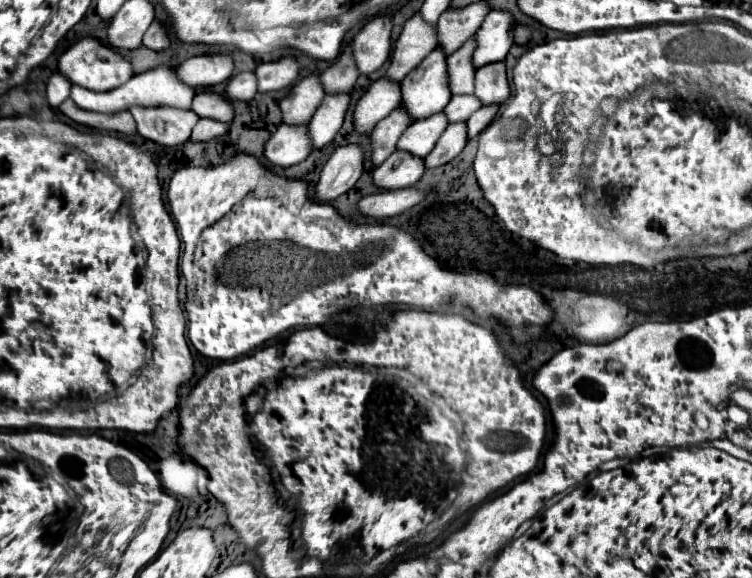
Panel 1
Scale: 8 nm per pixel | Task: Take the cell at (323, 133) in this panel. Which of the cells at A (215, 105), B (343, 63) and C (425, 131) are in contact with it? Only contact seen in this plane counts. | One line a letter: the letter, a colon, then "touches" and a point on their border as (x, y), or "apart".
A: apart
B: touches (339, 93)
C: apart

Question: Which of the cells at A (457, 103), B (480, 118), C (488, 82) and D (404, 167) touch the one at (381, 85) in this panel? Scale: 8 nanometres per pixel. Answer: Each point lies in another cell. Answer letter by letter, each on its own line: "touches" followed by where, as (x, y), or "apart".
A: apart
B: apart
C: apart
D: apart

